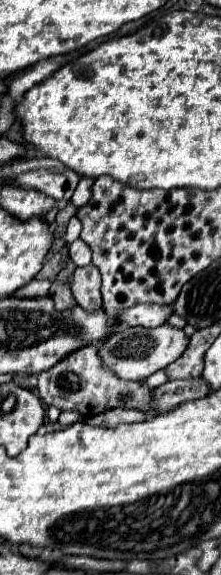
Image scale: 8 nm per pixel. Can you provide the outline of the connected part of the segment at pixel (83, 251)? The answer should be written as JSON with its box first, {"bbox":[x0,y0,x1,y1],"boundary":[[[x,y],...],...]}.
{"bbox":[68,238,92,267],"boundary":[[[78,238],[68,246],[69,257],[77,265],[77,267],[85,267],[91,265],[92,252],[91,247],[87,247],[87,243],[83,239]]]}

